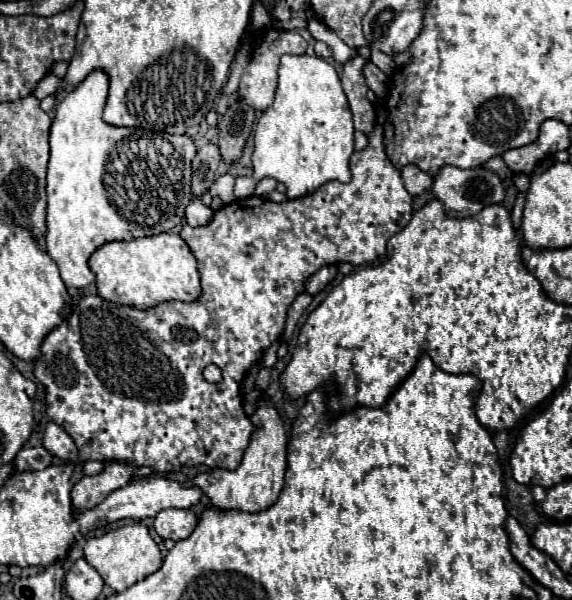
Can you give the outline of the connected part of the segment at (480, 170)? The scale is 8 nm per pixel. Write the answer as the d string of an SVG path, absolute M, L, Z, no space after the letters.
M443 167L439 171L439 175L433 181L433 193L437 199L443 201L445 205L445 213L453 219L465 219L465 217L473 217L477 215L483 207L493 205L493 203L501 203L507 195L507 189L503 185L503 179L485 169L485 167L475 167L475 169L459 169L459 167Z

